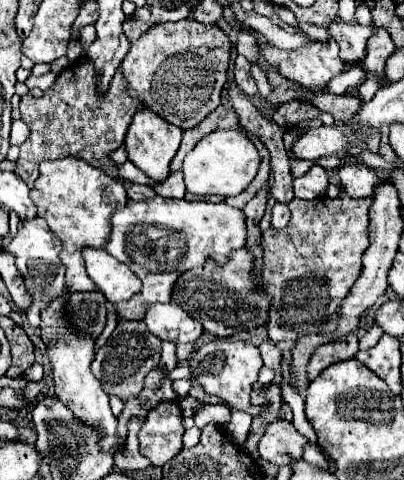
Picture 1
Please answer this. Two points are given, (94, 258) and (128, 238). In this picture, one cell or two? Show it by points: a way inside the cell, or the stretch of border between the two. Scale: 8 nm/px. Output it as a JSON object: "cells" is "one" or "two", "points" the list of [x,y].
{"cells":"two","points":[[106,250],[116,260],[127,264],[128,268],[135,273],[141,282],[139,293],[133,295],[128,301],[115,304]]}

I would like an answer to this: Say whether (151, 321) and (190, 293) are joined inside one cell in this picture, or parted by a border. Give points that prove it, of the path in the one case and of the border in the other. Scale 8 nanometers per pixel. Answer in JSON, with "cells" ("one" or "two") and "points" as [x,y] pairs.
{"cells":"two","points":[[170,302],[178,305],[183,311],[190,313],[195,319],[198,319],[201,325],[203,325],[204,331]]}

